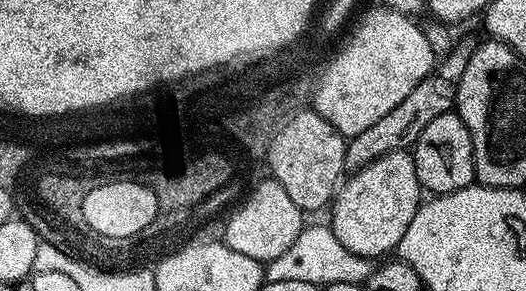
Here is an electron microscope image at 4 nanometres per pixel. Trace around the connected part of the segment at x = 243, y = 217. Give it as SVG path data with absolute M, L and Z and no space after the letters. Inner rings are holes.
M265 179L250 193L250 198L226 221L226 237L224 243L232 247L232 251L240 251L240 255L248 255L263 263L276 259L283 251L288 251L292 243L296 243L296 235L304 228L304 211L292 203L288 191L280 187L273 179Z

